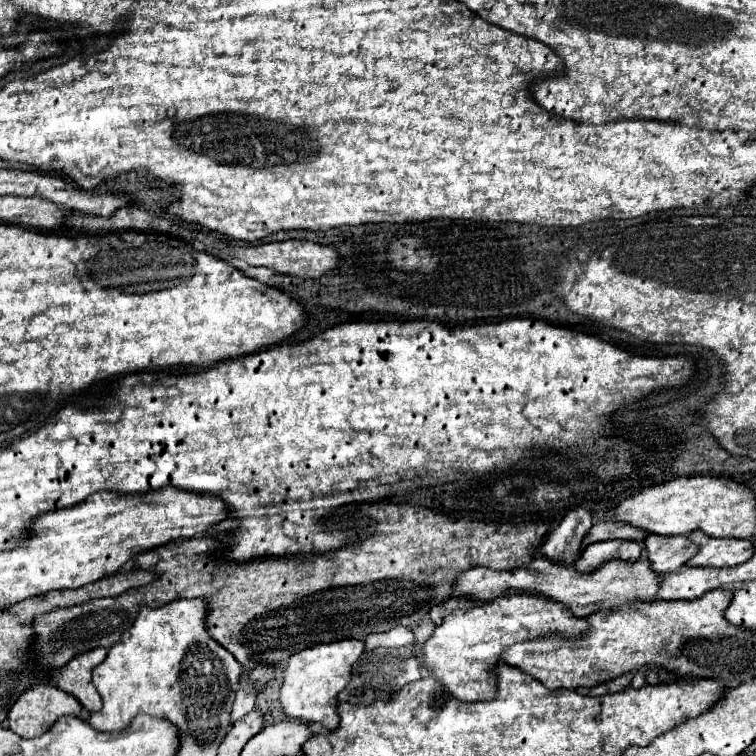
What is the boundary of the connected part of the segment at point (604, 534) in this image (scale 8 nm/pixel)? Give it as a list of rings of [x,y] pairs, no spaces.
[[[600,521],[596,523],[584,537],[584,543],[582,543],[582,549],[588,547],[590,543],[596,543],[596,541],[612,541],[612,539],[624,539],[624,541],[644,541],[648,537],[648,533],[644,533],[642,529],[638,527],[632,527],[628,523],[622,523],[622,521]]]

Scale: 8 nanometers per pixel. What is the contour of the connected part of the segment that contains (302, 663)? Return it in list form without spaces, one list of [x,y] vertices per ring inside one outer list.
[[[344,639],[334,643],[324,643],[318,647],[304,649],[300,653],[294,653],[288,661],[288,667],[284,669],[284,685],[280,689],[280,703],[288,717],[320,723],[326,729],[334,731],[340,723],[336,705],[338,705],[338,693],[344,691],[344,687],[350,683],[352,677],[352,665],[358,661],[358,657],[364,651],[364,641],[358,639]]]

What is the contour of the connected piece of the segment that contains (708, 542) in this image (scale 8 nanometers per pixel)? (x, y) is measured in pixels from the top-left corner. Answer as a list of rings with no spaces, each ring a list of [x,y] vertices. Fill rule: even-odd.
[[[700,530],[689,539],[700,545],[700,551],[688,561],[690,567],[734,567],[754,555],[754,545],[748,539],[714,539]]]

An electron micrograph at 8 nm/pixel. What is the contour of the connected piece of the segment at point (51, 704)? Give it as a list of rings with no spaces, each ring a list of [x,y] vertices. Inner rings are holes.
[[[36,685],[28,689],[8,713],[8,727],[24,739],[44,735],[58,717],[80,715],[82,705],[70,693],[54,685]]]

